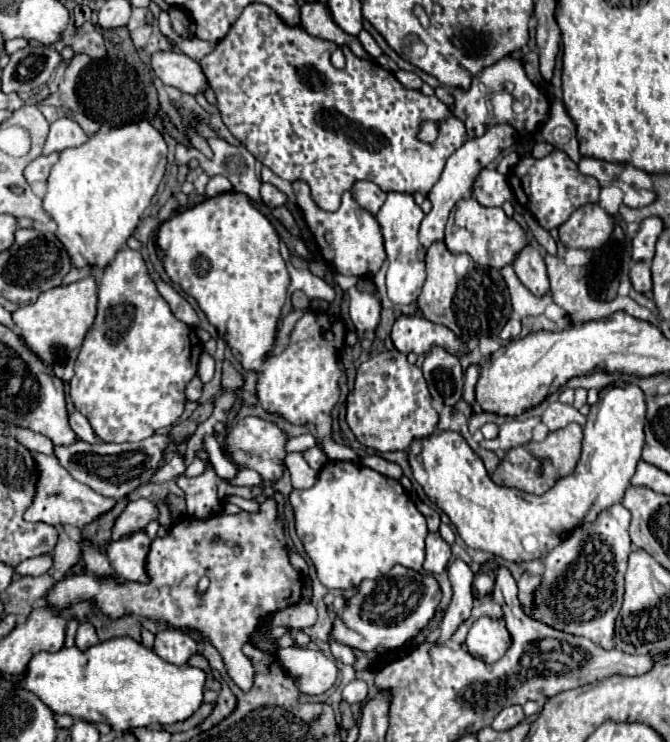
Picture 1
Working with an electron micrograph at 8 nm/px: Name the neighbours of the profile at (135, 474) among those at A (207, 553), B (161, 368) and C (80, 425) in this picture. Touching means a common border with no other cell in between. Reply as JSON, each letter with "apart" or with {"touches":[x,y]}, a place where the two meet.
{"A":"apart","B":{"touches":[132,441]},"C":{"touches":[87,442]}}

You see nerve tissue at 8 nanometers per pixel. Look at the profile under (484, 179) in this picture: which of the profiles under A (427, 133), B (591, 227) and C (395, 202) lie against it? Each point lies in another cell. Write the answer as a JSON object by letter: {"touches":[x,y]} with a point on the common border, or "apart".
{"A":"apart","B":"apart","C":"apart"}

